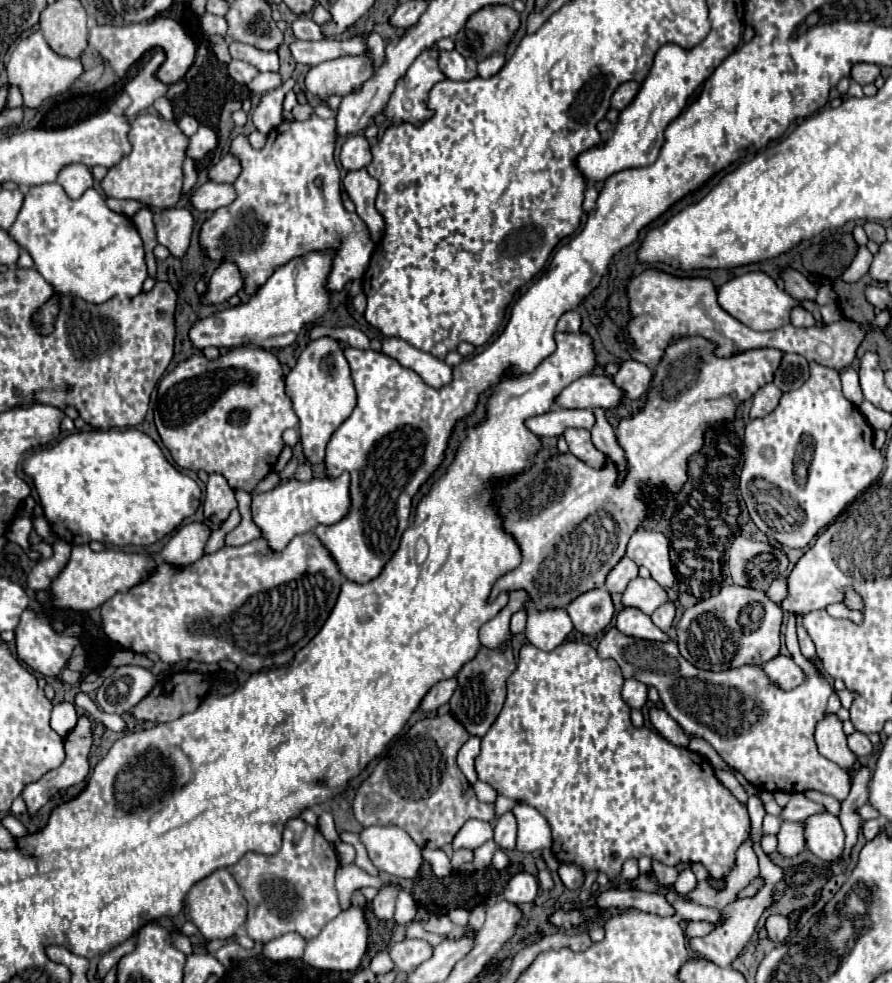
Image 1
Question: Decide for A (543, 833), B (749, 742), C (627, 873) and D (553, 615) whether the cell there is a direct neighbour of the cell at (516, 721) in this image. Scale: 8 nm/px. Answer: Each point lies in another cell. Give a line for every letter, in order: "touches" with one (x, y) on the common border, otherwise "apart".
A: touches (545, 817)
B: touches (612, 660)
C: touches (624, 861)
D: touches (545, 650)

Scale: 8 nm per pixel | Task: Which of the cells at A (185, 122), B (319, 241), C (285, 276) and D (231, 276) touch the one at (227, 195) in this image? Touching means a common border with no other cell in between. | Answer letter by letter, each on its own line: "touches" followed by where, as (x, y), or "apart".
A: apart
B: touches (227, 204)
C: apart
D: apart

